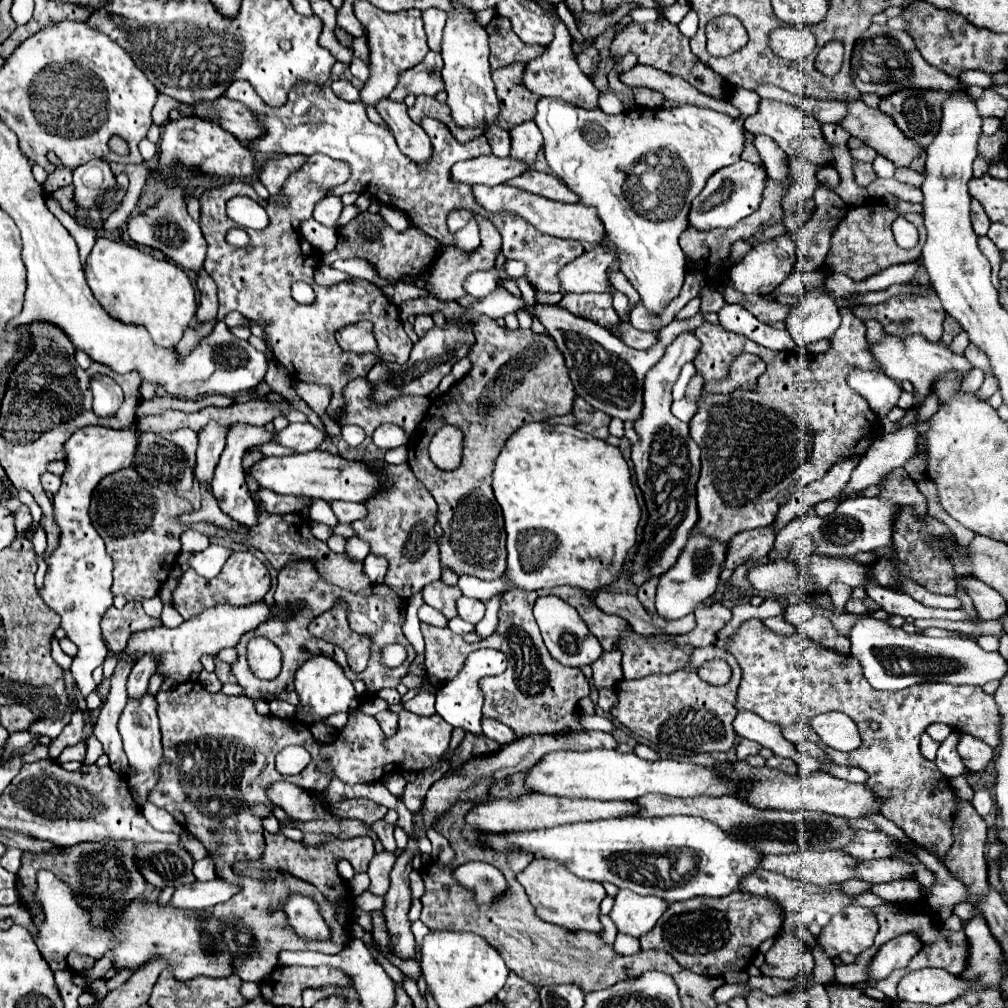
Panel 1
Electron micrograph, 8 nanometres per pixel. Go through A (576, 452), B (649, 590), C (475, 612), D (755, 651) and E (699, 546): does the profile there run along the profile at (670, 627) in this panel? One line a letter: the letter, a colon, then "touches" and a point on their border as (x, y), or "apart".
A: touches (596, 590)
B: touches (644, 607)
C: apart
D: apart
E: touches (673, 618)

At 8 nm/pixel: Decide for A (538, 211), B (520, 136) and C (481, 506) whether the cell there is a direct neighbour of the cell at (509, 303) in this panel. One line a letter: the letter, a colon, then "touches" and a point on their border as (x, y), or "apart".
A: apart
B: apart
C: touches (484, 314)

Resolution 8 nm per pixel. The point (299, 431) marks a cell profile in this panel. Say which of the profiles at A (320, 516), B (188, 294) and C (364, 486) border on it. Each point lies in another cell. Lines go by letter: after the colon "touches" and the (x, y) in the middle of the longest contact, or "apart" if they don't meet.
A: apart
B: apart
C: touches (305, 451)

